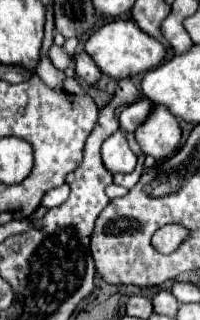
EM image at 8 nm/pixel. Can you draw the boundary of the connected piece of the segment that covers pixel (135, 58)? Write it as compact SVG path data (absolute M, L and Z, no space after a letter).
M117 19L111 21L107 25L103 25L101 29L97 29L91 39L85 45L85 51L95 59L95 63L99 65L99 69L115 79L125 79L125 77L135 77L139 73L145 73L149 69L155 69L157 65L163 63L167 49L165 45L155 39L149 37L145 31L139 29L139 25L133 19Z

